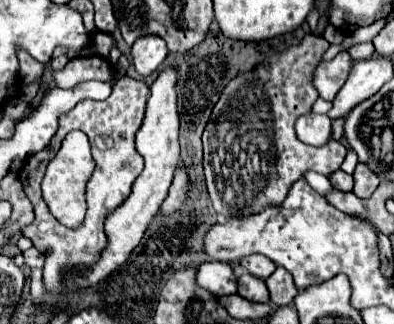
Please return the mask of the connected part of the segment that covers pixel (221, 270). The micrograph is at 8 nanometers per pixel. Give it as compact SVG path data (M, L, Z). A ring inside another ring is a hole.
M213 261L213 263L199 265L197 283L217 297L237 293L237 277L229 263Z

